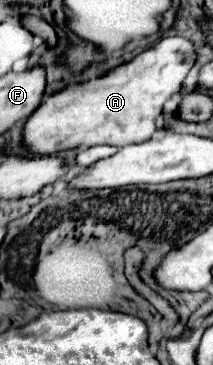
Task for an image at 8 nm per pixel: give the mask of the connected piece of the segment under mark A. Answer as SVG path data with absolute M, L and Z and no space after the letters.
M162 37L158 43L138 53L132 61L110 69L106 75L72 83L48 97L26 121L24 143L30 151L50 155L80 145L144 143L156 131L156 117L164 103L180 91L180 85L196 65L196 49L186 37Z

